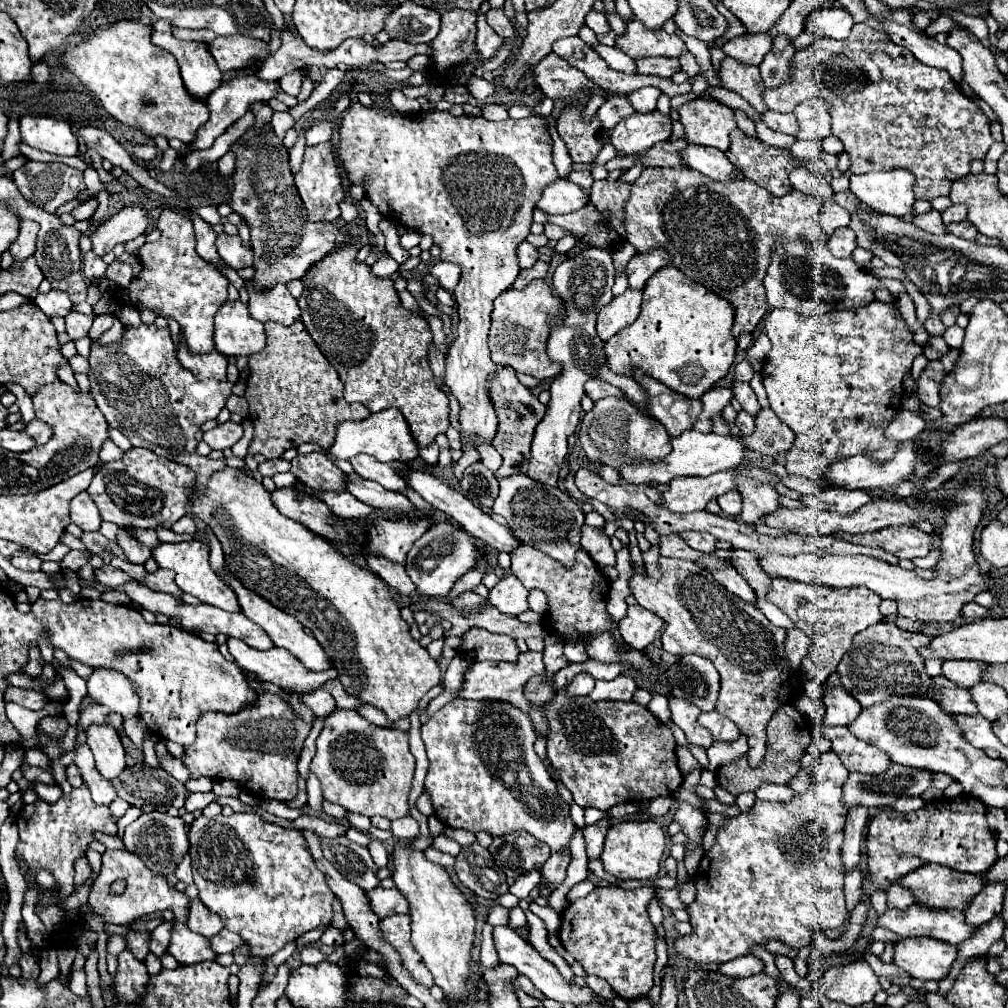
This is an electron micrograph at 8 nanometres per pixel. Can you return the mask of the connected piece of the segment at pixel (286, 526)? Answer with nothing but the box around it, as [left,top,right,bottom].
[193,467,439,721]

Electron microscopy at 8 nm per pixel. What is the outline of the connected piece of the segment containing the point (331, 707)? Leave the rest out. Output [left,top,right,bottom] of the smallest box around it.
[301,689,335,715]

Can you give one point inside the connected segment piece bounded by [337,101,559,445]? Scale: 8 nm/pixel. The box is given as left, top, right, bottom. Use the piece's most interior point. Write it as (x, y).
(472, 184)

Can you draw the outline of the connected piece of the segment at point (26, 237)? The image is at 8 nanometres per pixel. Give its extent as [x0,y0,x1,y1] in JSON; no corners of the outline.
[9,219,39,261]

